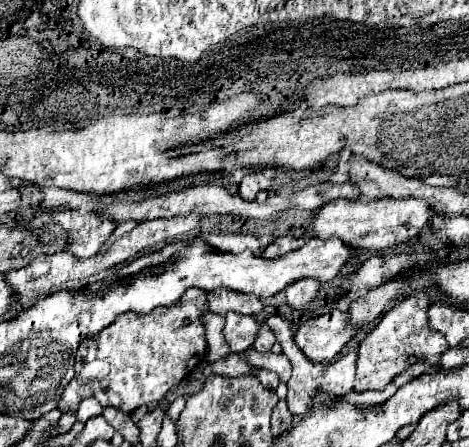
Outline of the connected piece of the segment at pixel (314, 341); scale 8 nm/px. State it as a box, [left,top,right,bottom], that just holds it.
[295,310,355,362]

